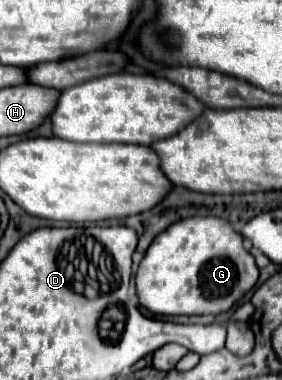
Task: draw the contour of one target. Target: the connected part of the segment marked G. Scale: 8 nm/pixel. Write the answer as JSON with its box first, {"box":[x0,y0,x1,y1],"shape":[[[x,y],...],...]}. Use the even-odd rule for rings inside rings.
{"box":[135,217,259,315],"shape":[[[189,217],[159,233],[139,263],[135,283],[139,305],[157,315],[215,315],[229,311],[259,279],[255,259],[243,247],[243,237],[221,217]]]}

